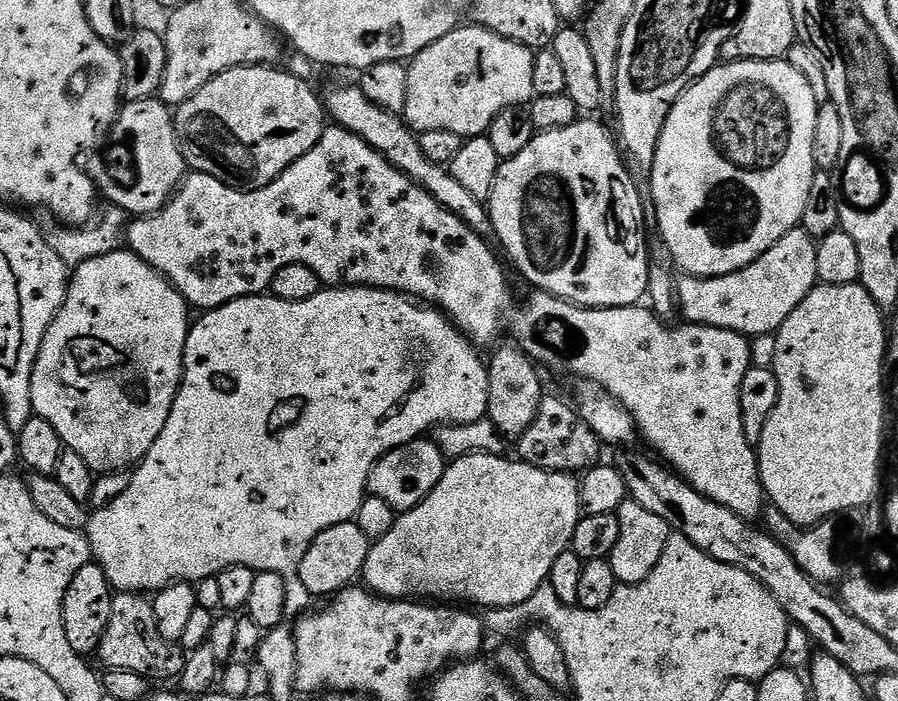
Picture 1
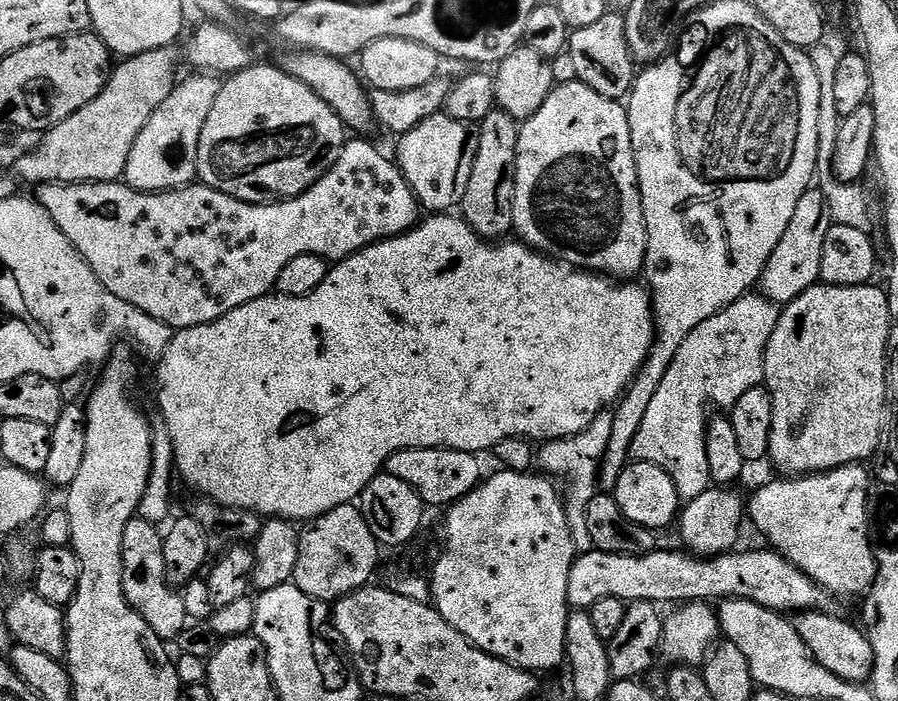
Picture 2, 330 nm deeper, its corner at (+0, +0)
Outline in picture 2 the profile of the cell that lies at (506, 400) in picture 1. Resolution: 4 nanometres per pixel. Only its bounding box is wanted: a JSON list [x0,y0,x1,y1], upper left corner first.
[459,110,521,242]

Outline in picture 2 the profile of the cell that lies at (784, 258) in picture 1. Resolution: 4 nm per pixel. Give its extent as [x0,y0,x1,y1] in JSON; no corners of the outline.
[759,186,832,306]

